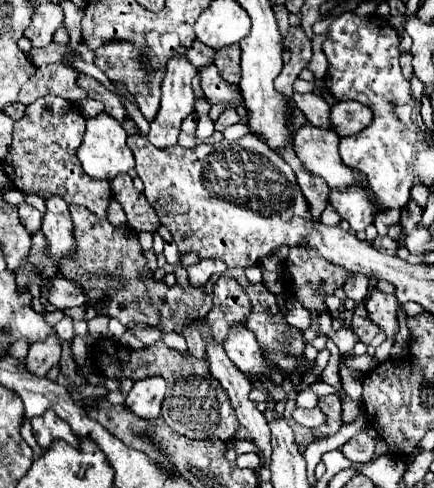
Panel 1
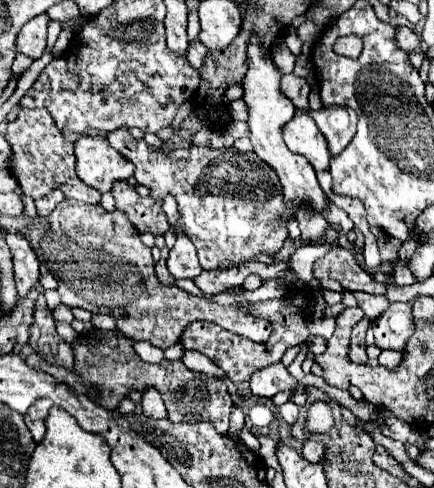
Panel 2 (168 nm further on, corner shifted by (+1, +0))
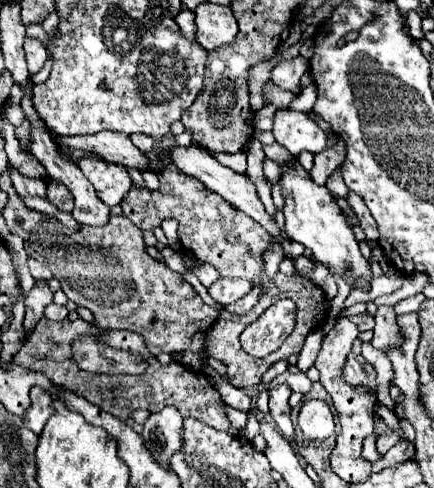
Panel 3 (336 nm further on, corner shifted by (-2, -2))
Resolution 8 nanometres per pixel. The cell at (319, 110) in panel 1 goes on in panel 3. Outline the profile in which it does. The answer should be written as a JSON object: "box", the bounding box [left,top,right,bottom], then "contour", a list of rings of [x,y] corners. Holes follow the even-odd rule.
{"box":[271,56,309,90],"contour":[[[301,56],[291,58],[291,60],[281,60],[271,70],[271,82],[283,90],[297,90],[299,80],[301,80],[303,72],[307,72],[307,70],[309,70],[309,62]]]}

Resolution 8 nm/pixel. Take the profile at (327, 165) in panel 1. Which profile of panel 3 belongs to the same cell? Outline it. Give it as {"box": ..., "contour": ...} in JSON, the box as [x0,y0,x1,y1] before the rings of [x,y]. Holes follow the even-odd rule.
{"box":[273,110,327,156],"contour":[[[293,110],[275,112],[273,134],[277,144],[285,146],[293,156],[297,156],[301,150],[317,154],[327,144],[327,134],[307,114]]]}

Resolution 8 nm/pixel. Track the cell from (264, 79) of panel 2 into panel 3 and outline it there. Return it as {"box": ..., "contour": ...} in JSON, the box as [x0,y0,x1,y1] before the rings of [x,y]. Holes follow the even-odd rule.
{"box":[281,162,371,284],"contour":[[[297,162],[295,166],[283,166],[281,168],[281,192],[285,196],[285,232],[291,240],[303,244],[305,248],[311,248],[315,254],[315,260],[321,262],[323,266],[327,266],[327,270],[335,276],[345,278],[347,272],[351,272],[351,282],[355,284],[359,278],[371,282],[371,266],[369,262],[361,256],[359,252],[359,244],[351,232],[351,228],[347,226],[345,218],[341,216],[341,208],[337,206],[337,202],[331,198],[329,190],[325,186],[317,186],[309,172],[301,168],[301,164]]]}

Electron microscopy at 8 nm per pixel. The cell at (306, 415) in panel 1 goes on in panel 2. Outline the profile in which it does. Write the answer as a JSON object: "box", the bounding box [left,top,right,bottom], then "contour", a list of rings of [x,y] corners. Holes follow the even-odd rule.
{"box":[278,402,300,424],"contour":[[[286,402],[286,404],[282,404],[280,410],[278,410],[278,414],[282,416],[282,420],[288,422],[288,424],[294,424],[294,422],[296,422],[298,412],[300,412],[300,408],[298,408],[294,402]]]}

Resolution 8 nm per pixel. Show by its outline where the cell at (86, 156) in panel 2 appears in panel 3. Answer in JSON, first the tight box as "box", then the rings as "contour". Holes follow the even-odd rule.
{"box":[79,158,131,206],"contour":[[[81,158],[79,168],[85,174],[85,178],[95,186],[97,196],[107,204],[107,206],[117,206],[125,198],[125,194],[131,188],[131,178],[127,174],[127,168],[105,162],[101,158]]]}

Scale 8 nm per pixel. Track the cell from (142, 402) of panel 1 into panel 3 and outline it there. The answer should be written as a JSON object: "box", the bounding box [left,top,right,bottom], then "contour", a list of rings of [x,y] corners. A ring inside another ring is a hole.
{"box":[141,406,183,468],"contour":[[[167,406],[157,414],[151,414],[143,424],[141,438],[147,444],[147,450],[163,468],[171,468],[169,458],[183,448],[183,416]]]}

